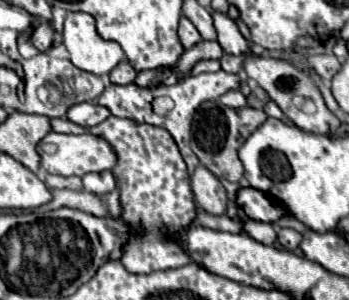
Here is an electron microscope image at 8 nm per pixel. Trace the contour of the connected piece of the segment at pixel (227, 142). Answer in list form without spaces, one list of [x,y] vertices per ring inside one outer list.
[[[219,100],[215,102],[203,102],[199,110],[195,110],[193,116],[193,130],[191,130],[191,150],[199,158],[203,166],[207,166],[217,178],[225,178],[231,182],[243,180],[243,166],[239,164],[237,150],[247,140],[247,136],[257,130],[267,120],[267,114],[263,110],[255,108],[229,108],[223,106]]]

